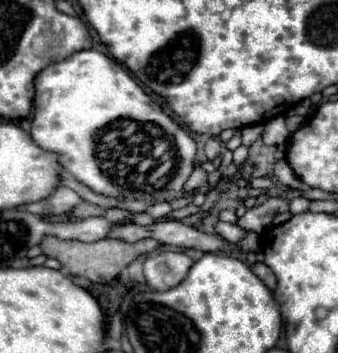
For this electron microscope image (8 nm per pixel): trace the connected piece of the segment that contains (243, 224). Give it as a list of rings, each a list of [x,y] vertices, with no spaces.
[[[271,196],[261,206],[255,206],[251,210],[247,210],[241,218],[237,218],[235,224],[239,228],[243,228],[243,230],[253,230],[253,232],[261,234],[261,232],[265,232],[271,226],[275,214],[287,212],[287,210],[289,210],[289,204],[283,198]]]

